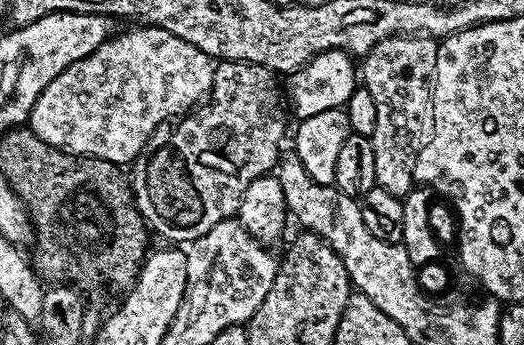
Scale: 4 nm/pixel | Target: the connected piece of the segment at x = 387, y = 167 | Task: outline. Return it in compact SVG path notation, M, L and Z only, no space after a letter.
M401 34L378 42L362 60L362 84L374 98L376 121L370 137L374 146L377 185L401 198L414 187L414 166L434 130L432 82L438 66L439 43L433 37Z

